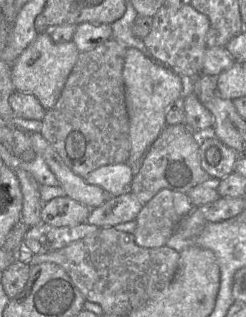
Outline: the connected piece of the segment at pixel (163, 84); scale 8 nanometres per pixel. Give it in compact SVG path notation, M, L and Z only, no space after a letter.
M128 48L123 66L125 100L129 116L130 154L127 163L139 164L152 143L167 125L166 113L178 99L183 98L183 79L165 65L136 48Z

